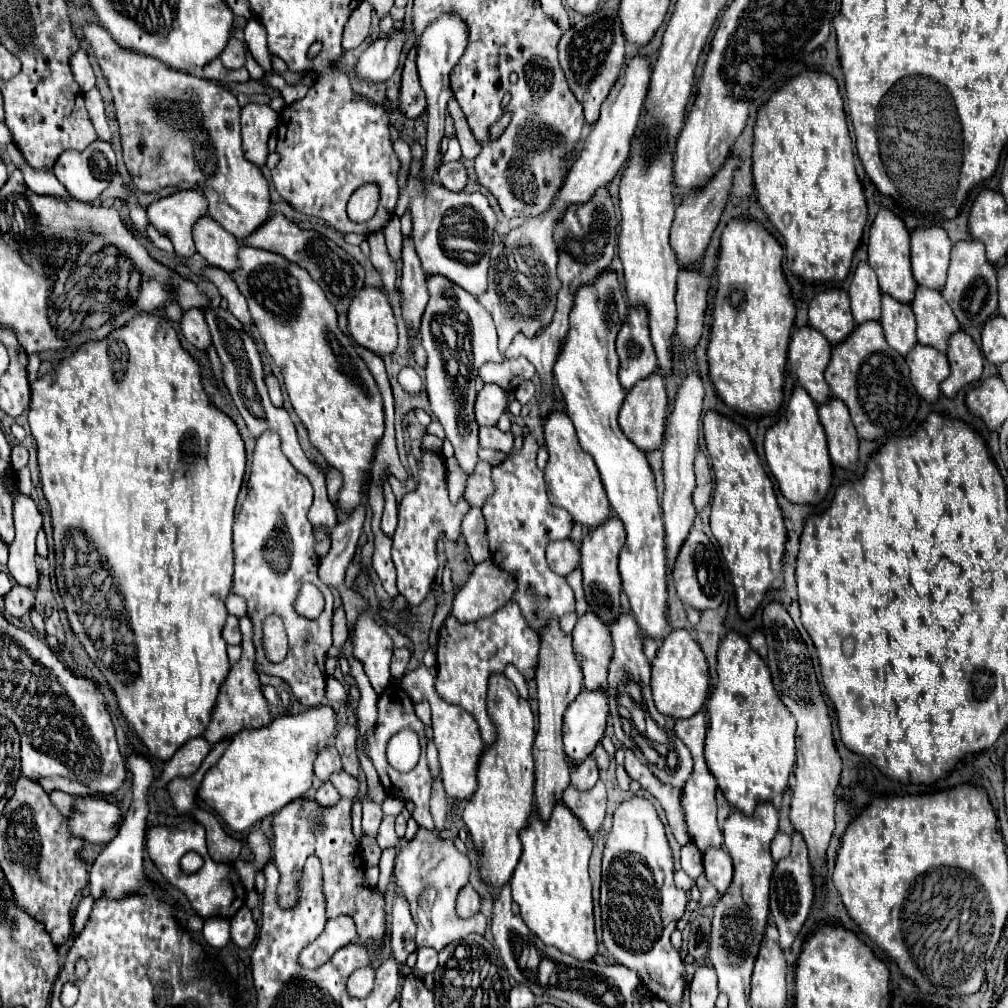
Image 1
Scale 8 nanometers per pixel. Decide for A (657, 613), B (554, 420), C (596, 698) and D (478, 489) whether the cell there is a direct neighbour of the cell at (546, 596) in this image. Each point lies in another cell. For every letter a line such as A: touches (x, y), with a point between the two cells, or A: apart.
A: apart
B: touches (555, 503)
C: apart
D: touches (493, 487)

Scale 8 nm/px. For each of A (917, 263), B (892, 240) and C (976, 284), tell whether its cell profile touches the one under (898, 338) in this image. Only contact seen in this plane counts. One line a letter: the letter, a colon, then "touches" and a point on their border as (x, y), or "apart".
A: apart
B: touches (895, 299)
C: apart

